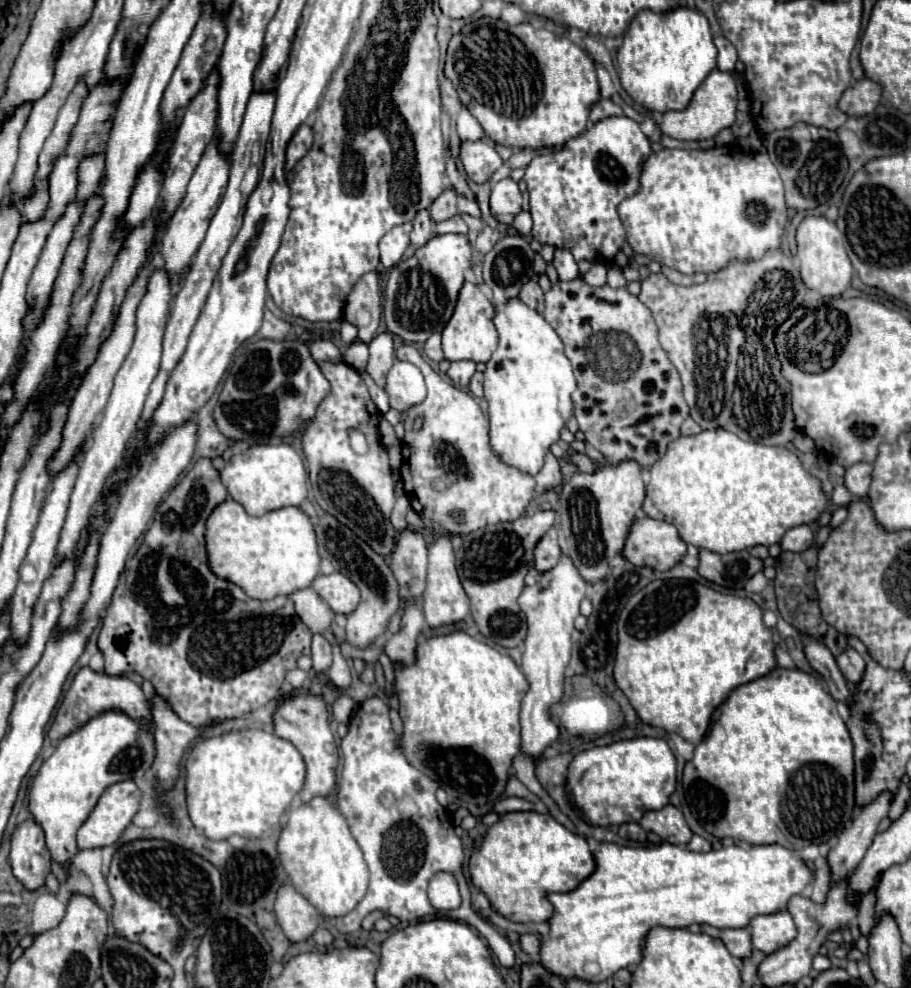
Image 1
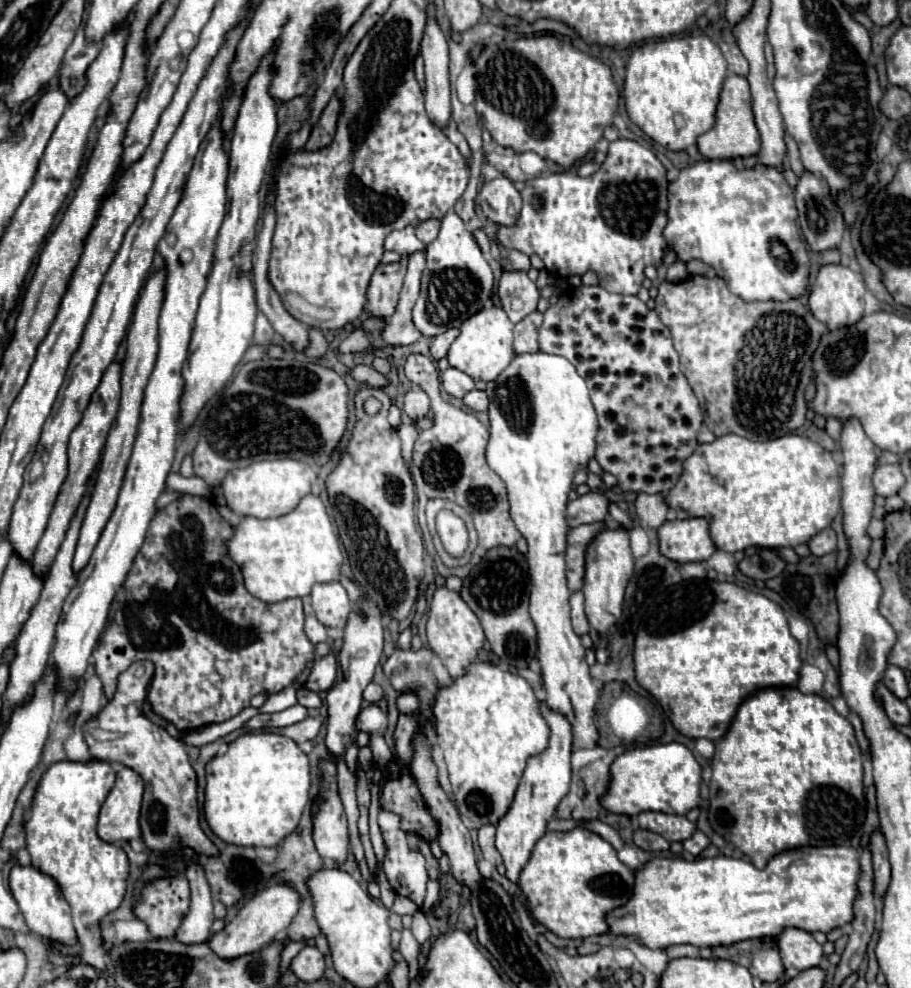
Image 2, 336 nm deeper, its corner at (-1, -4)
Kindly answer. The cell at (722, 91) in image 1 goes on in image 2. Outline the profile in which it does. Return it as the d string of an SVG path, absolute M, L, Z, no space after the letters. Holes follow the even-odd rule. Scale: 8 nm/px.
M727 76L721 90L721 100L717 106L717 122L715 126L699 136L697 140L699 152L709 160L733 160L733 158L749 158L755 156L761 148L759 130L755 126L753 110L751 110L751 92L745 76Z

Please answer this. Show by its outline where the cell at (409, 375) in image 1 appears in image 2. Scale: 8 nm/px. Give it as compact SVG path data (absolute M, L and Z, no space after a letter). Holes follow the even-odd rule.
M413 388L411 392L405 394L403 408L411 420L425 418L429 414L429 396L421 388Z

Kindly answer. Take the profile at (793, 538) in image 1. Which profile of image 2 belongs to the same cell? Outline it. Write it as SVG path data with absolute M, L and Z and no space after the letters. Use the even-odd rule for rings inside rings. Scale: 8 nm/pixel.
M825 528L823 532L819 532L817 536L813 536L809 540L809 548L815 556L825 556L831 554L837 548L837 536L833 528Z

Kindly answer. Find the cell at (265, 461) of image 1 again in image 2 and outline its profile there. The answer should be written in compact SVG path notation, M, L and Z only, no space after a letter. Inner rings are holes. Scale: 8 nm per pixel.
M283 458L283 460L261 460L247 468L239 468L235 472L229 472L223 480L223 494L227 500L227 506L241 518L255 516L255 518L277 518L289 514L303 496L311 492L313 482L317 480L317 474L311 466Z

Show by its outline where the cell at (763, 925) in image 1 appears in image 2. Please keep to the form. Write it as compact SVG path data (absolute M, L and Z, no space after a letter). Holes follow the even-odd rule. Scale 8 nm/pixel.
M785 928L777 938L777 944L787 970L803 972L807 968L819 966L823 960L821 944L805 930Z

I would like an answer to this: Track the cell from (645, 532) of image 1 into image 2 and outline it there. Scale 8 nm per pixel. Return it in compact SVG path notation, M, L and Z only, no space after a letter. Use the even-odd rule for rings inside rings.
M705 518L671 520L659 528L661 554L677 562L707 560L717 546L709 536L709 522Z

